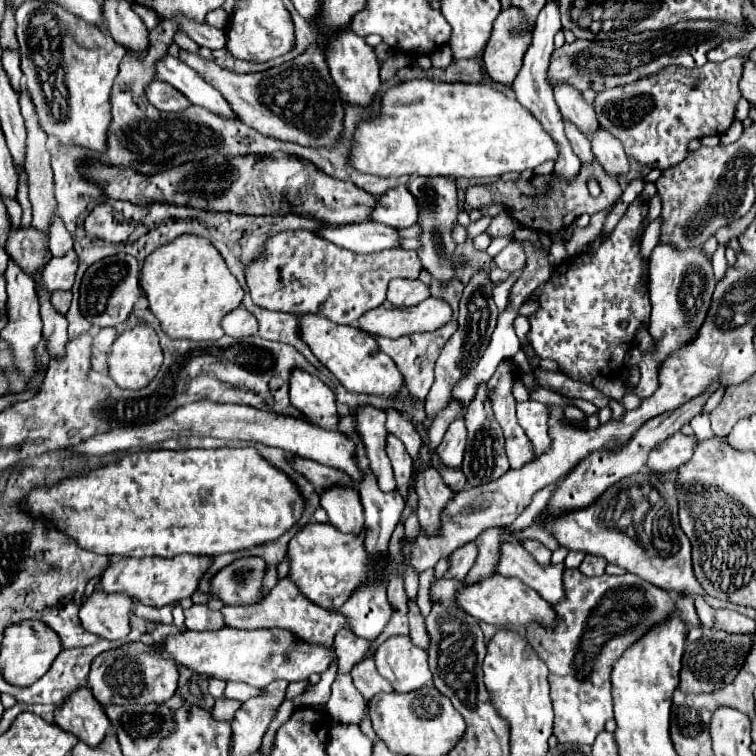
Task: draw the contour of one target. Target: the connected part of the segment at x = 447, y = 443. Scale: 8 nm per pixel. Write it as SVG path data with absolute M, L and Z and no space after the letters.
M459 418L449 426L449 430L443 436L443 442L437 446L437 454L443 460L443 464L447 464L451 468L461 466L463 452L465 452L465 438L467 438L465 420Z

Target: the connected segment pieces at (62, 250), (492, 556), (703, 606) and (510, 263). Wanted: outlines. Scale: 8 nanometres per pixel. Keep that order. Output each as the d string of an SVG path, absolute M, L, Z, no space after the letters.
M55 216L53 226L51 226L51 236L49 236L49 250L53 256L63 256L71 248L73 248L73 236L65 230L61 218Z
M487 528L485 532L481 532L477 536L475 544L479 548L479 556L475 560L475 566L469 570L469 574L465 578L467 584L493 574L493 566L497 562L497 548L501 544L501 532L503 532L503 528Z
M693 594L693 598L695 598L695 610L697 610L699 620L701 620L707 628L713 628L713 614L715 614L715 610L703 600L703 596Z
M511 240L495 258L493 258L495 266L501 268L501 270L507 270L507 272L515 272L515 270L521 270L525 268L525 252L523 248Z

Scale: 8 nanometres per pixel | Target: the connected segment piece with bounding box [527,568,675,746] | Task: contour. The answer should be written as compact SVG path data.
M577 568L563 572L563 586L565 586L565 598L559 604L553 604L551 608L557 614L557 626L545 628L539 624L527 626L527 640L533 644L535 652L545 660L549 666L549 686L551 686L551 702L555 710L555 724L553 734L561 744L593 744L595 736L605 730L605 722L613 718L613 696L609 692L609 676L613 670L613 662L625 652L633 640L639 640L641 634L645 634L653 624L665 620L669 612L675 610L673 598L641 580L635 574L623 574L623 576L597 576L589 578L581 574Z

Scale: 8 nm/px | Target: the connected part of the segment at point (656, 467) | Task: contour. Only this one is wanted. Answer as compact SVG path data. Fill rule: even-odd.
M675 432L667 440L663 440L657 448L651 450L649 460L647 460L647 468L655 474L673 472L681 464L691 460L693 446L695 446L693 436L685 436L681 432Z

